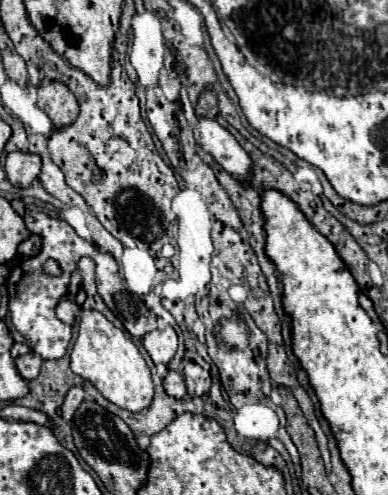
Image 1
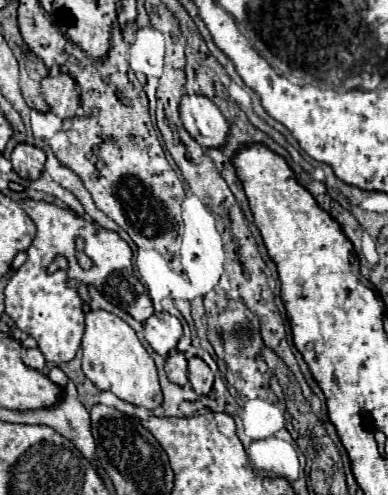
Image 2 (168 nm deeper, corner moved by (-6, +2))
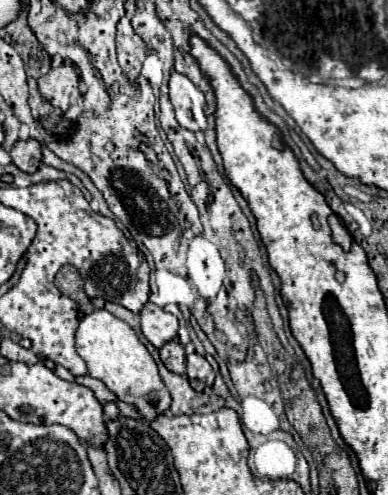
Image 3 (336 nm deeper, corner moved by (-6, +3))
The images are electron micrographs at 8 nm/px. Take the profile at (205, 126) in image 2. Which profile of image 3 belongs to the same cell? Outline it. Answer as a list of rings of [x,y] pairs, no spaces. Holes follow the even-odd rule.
[[[172,71],[170,77],[170,101],[174,105],[176,121],[180,123],[180,127],[194,133],[206,131],[208,121],[204,93],[200,93],[200,89],[196,89],[196,85],[188,77],[176,71]]]

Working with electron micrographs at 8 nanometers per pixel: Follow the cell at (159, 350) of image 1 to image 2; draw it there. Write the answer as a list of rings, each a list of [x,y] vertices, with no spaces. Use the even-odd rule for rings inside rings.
[[[156,312],[144,322],[144,338],[162,358],[166,358],[176,348],[180,336],[182,324],[168,312]]]

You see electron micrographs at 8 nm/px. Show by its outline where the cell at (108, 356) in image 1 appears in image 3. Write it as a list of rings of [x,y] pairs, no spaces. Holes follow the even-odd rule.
[[[92,311],[84,315],[76,331],[76,349],[88,365],[88,375],[100,379],[118,399],[132,403],[146,421],[152,421],[170,407],[168,389],[158,375],[152,355],[140,343],[134,329],[122,319],[108,311]]]

